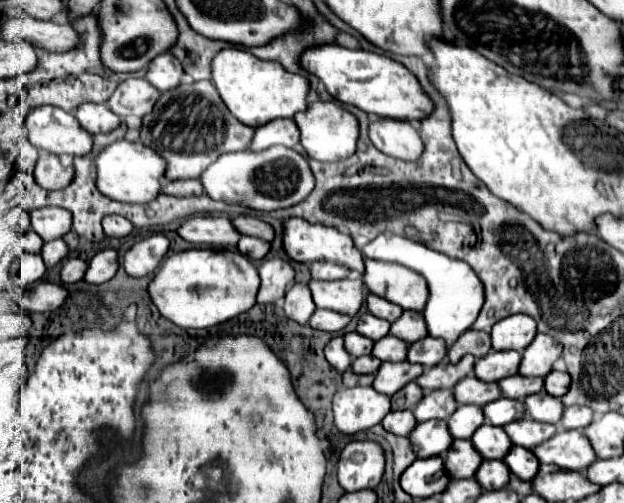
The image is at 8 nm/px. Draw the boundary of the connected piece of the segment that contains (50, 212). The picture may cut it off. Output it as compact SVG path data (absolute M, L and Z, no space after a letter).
M42 207L30 211L32 229L44 239L50 241L54 237L64 237L70 231L70 213L60 207Z

